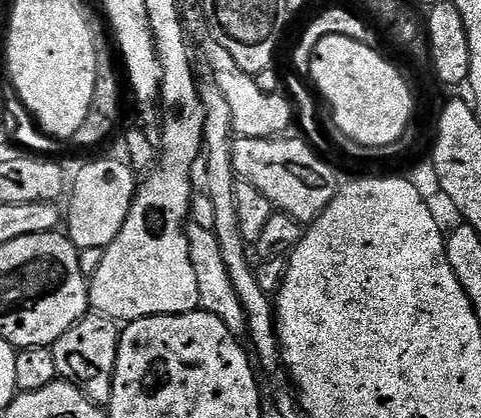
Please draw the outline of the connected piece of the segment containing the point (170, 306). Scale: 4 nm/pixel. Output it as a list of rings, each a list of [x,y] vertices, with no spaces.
[[[133,201],[120,234],[116,234],[116,238],[101,253],[102,261],[99,262],[94,276],[92,272],[89,277],[89,307],[95,313],[115,322],[199,311],[200,286],[196,286],[196,270],[192,270],[192,258],[186,237],[190,214],[192,204],[138,204]]]

